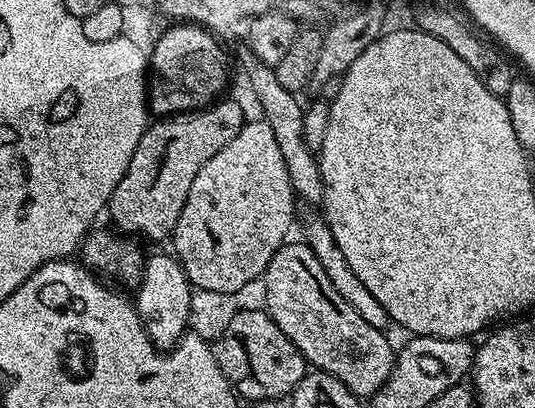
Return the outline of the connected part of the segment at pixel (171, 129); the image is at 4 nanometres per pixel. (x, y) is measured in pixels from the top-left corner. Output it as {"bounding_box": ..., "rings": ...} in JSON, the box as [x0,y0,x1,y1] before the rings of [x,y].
{"bounding_box":[106,98,245,239],"rings":[[[220,98],[210,107],[198,111],[185,111],[182,115],[169,115],[159,117],[148,126],[147,132],[137,141],[137,149],[133,149],[133,161],[129,161],[129,169],[117,181],[117,189],[113,189],[111,199],[106,205],[106,210],[111,211],[111,219],[120,232],[132,237],[144,235],[147,239],[163,239],[172,234],[181,217],[181,209],[185,209],[185,201],[189,197],[189,189],[193,189],[193,177],[201,173],[205,161],[209,157],[217,157],[237,133],[241,133],[245,116],[243,107],[235,99]]]}

